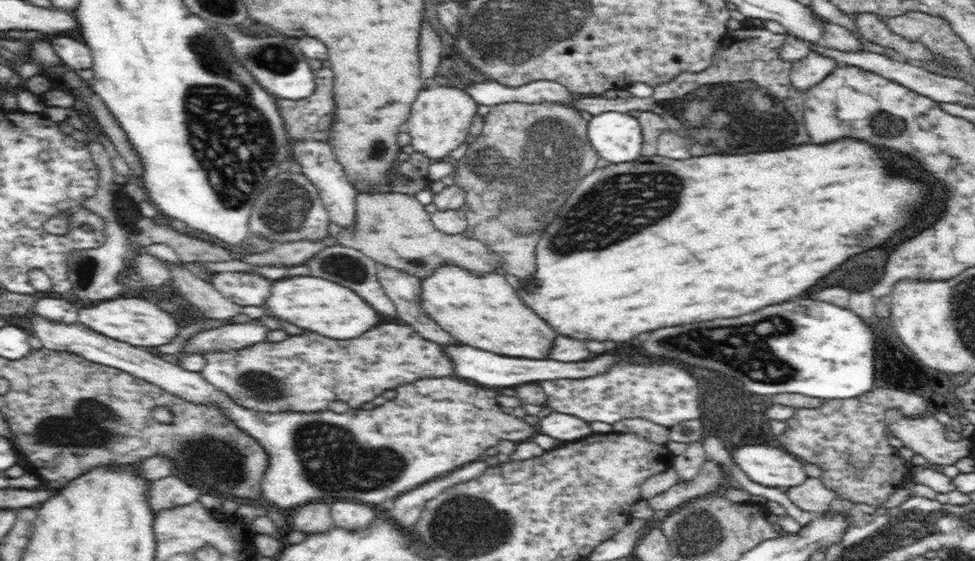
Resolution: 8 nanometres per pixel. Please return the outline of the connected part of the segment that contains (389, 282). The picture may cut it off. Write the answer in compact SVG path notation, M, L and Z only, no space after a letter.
M379 263L377 275L382 288L393 300L400 320L404 320L422 338L436 342L443 347L462 345L462 342L452 337L437 322L430 319L427 312L422 309L419 278Z

